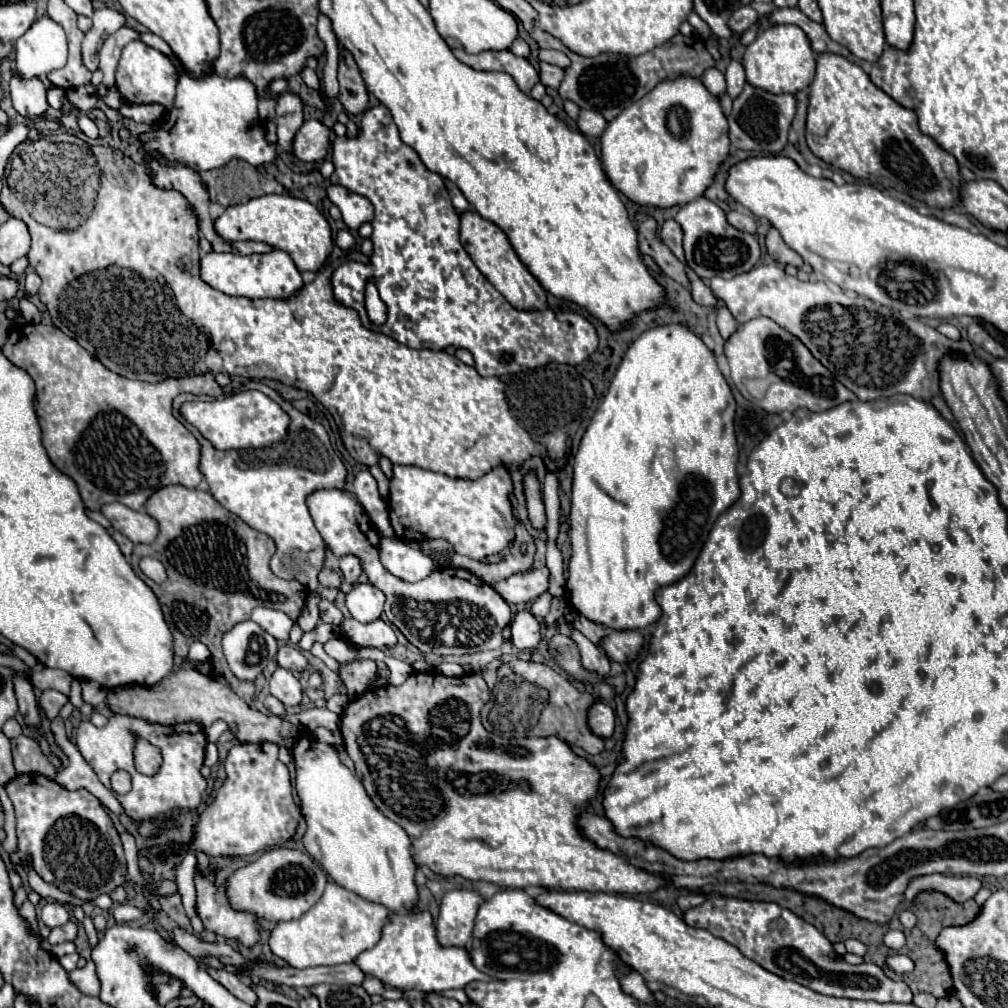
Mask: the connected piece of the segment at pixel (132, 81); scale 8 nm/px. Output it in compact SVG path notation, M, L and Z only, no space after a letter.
M140 39L130 41L122 49L122 57L120 57L118 67L116 67L116 89L120 91L122 101L126 105L160 103L166 109L170 109L174 105L176 83L178 83L178 71L176 71L176 67L172 65L172 61L164 53L148 47Z

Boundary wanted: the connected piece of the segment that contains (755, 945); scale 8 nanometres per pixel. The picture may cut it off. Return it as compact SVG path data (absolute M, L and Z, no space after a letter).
M710 895L702 905L682 911L682 919L690 927L706 929L714 937L734 945L744 957L752 959L766 971L776 973L782 979L798 981L800 985L810 987L816 993L848 999L872 999L878 1003L912 1002L913 993L904 981L896 983L888 979L884 971L874 963L846 963L840 955L834 953L832 943L814 925L810 925L790 909L780 907L778 903Z

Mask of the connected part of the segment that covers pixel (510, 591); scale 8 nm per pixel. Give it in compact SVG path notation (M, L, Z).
M532 569L528 573L512 575L494 585L506 603L530 603L548 591L548 569Z

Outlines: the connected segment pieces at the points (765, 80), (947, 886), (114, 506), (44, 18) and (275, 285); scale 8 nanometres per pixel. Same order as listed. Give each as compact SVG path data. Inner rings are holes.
M772 25L746 47L744 69L748 83L754 87L770 93L796 93L812 83L816 71L816 55L810 47L808 35L800 27Z
M934 873L934 875L920 875L920 877L910 879L904 897L906 897L906 901L912 901L920 891L936 889L936 891L948 895L950 899L954 899L958 903L964 903L964 901L972 899L978 893L980 887L982 887L982 881L978 877Z
M110 503L100 511L132 543L152 543L158 535L158 523L146 511L134 511L122 503Z
M40 15L16 41L16 71L24 77L40 77L66 65L66 35L50 15Z
M274 249L266 255L236 255L236 253L206 253L202 255L202 279L226 293L226 295L240 295L248 299L290 299L296 291L302 289L304 281L300 271L296 269L294 261L288 253Z

